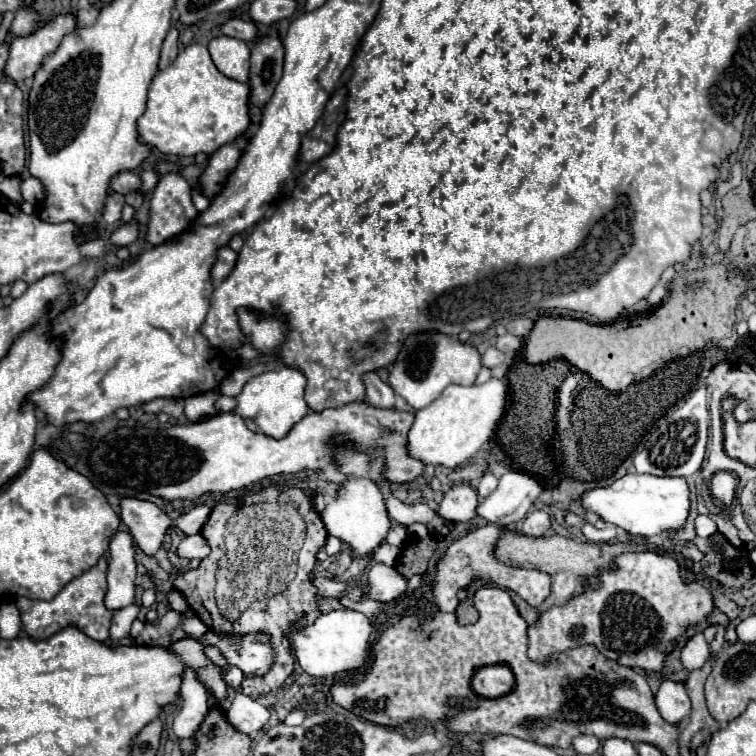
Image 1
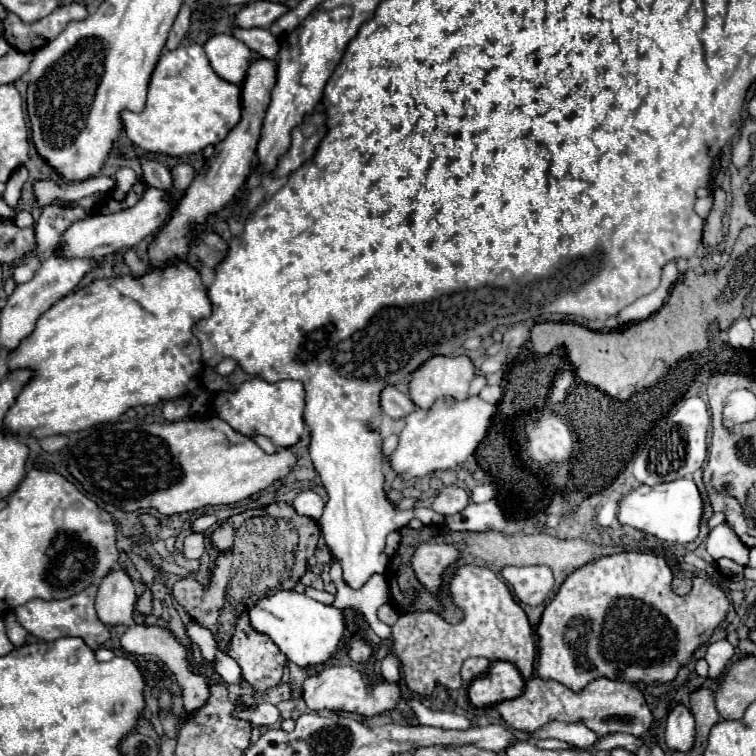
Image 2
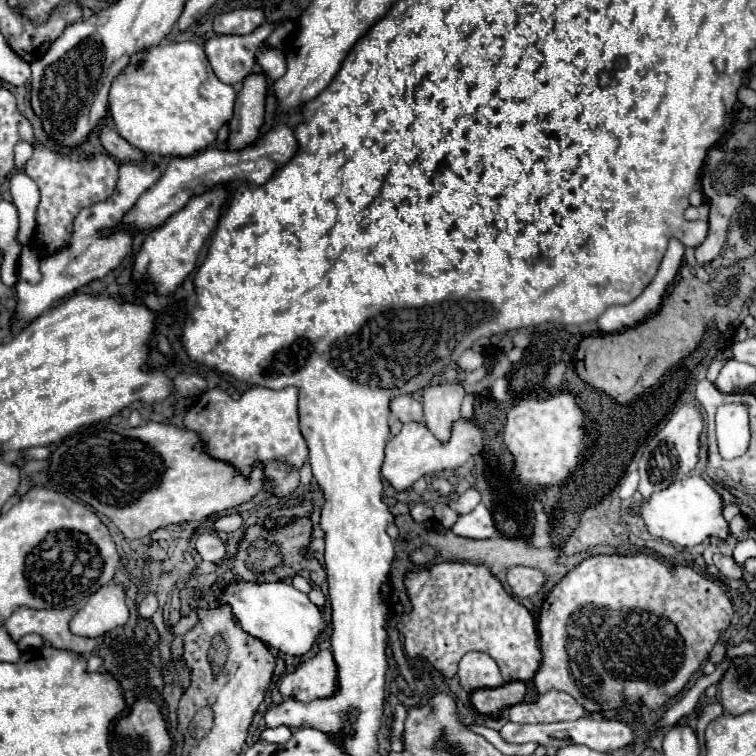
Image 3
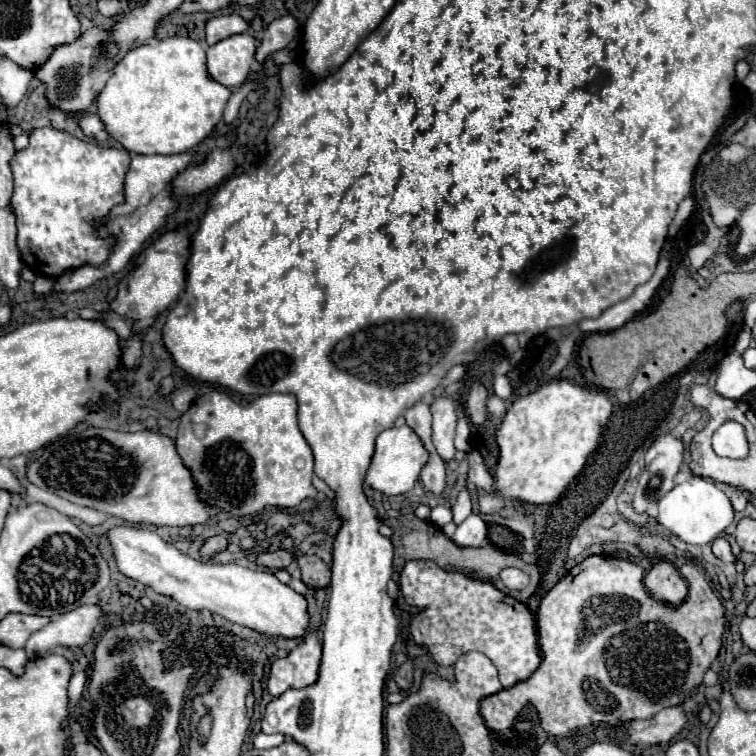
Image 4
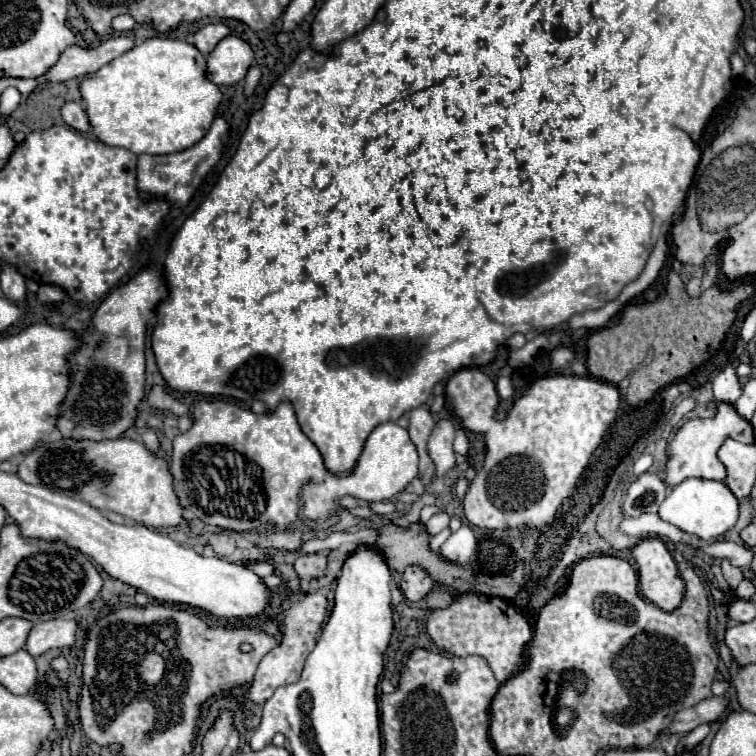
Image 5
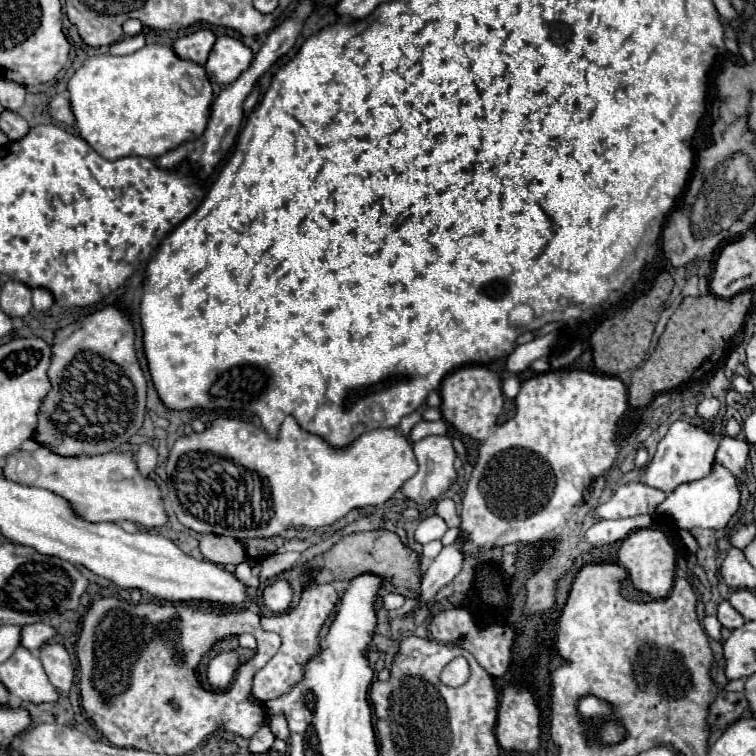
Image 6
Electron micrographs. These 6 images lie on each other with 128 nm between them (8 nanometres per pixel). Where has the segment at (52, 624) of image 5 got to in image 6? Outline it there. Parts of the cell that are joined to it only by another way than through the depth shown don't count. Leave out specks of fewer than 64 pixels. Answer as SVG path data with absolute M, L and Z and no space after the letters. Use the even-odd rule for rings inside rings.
M28 624L28 626L22 626L22 642L20 644L24 648L28 648L30 652L38 652L56 634L58 634L58 630L54 626L48 626L48 624Z

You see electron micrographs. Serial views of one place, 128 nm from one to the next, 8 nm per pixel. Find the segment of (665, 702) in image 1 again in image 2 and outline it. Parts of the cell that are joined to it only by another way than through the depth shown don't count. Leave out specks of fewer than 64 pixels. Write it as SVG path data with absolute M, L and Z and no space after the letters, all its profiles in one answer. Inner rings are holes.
M682 702L666 716L666 744L670 750L688 750L694 744L694 716Z

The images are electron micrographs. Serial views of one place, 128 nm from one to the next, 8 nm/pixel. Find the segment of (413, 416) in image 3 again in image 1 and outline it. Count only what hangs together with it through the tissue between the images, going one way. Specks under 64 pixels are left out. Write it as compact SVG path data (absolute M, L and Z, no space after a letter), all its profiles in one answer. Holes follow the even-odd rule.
M366 372L362 376L362 382L366 386L366 400L372 404L372 406L378 406L378 408L392 408L396 404L396 394L394 390L380 380L380 376L376 372Z

